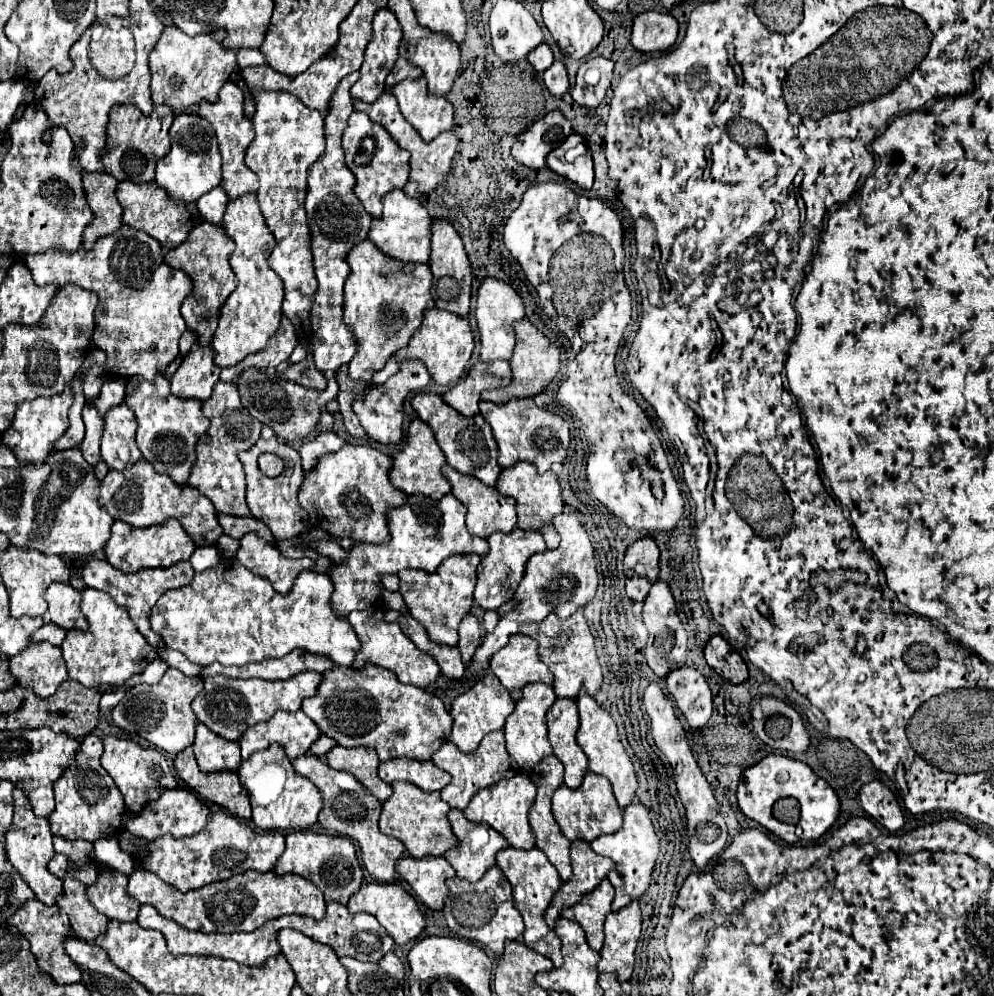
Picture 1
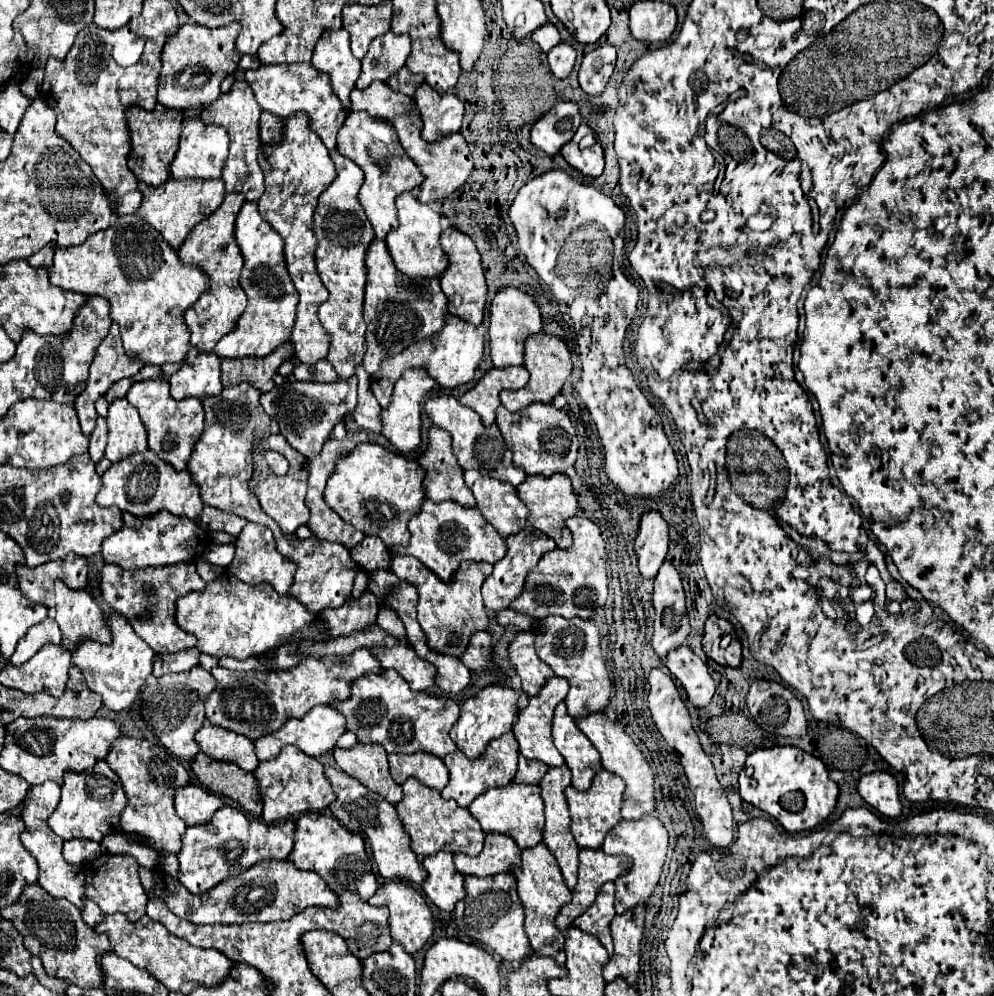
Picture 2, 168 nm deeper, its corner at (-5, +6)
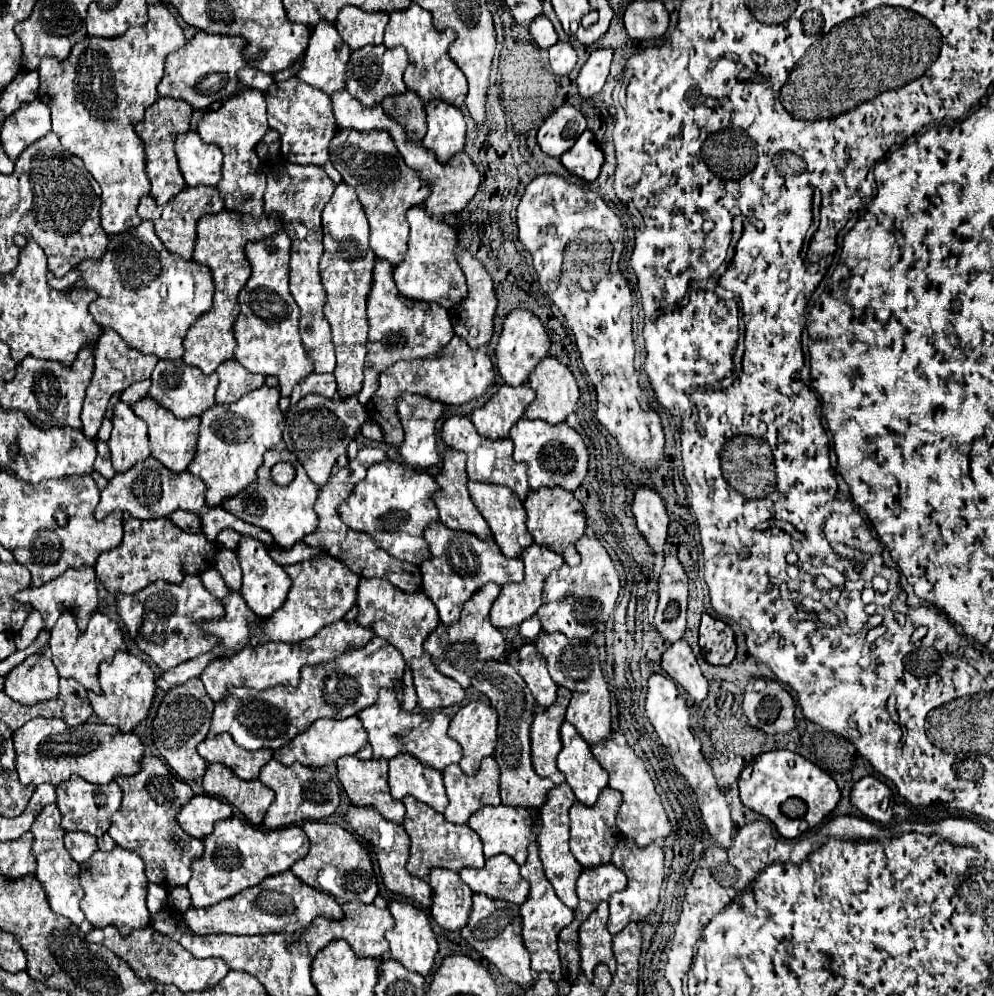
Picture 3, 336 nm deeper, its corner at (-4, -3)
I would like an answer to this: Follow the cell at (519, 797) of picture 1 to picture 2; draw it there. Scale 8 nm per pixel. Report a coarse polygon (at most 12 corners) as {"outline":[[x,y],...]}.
{"outline":[[510,783],[476,797],[468,811],[484,833],[520,849],[542,841],[538,785]]}

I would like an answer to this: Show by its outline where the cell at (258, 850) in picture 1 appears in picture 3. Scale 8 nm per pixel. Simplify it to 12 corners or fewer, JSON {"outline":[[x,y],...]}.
{"outline":[[215,822],[191,862],[191,904],[213,906],[289,870],[301,826]]}

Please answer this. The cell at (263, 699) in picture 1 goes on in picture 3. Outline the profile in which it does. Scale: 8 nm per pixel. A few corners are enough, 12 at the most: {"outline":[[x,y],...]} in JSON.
{"outline":[[375,636],[301,668],[299,686],[229,686],[211,732],[277,750],[393,688],[405,660]]}

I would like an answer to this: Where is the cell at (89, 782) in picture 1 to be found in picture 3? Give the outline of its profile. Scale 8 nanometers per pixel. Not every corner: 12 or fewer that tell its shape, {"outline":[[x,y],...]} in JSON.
{"outline":[[117,782],[57,786],[65,832],[101,838],[121,806]]}

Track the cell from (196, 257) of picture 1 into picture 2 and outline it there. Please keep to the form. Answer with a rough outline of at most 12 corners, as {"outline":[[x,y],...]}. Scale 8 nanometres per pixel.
{"outline":[[242,193],[200,221],[178,249],[208,291],[184,313],[190,343],[212,351],[246,307],[234,237]]}

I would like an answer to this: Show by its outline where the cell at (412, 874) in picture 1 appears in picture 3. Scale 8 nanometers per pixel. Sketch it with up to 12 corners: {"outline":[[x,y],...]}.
{"outline":[[433,868],[433,920],[459,930],[473,892],[453,870]]}

